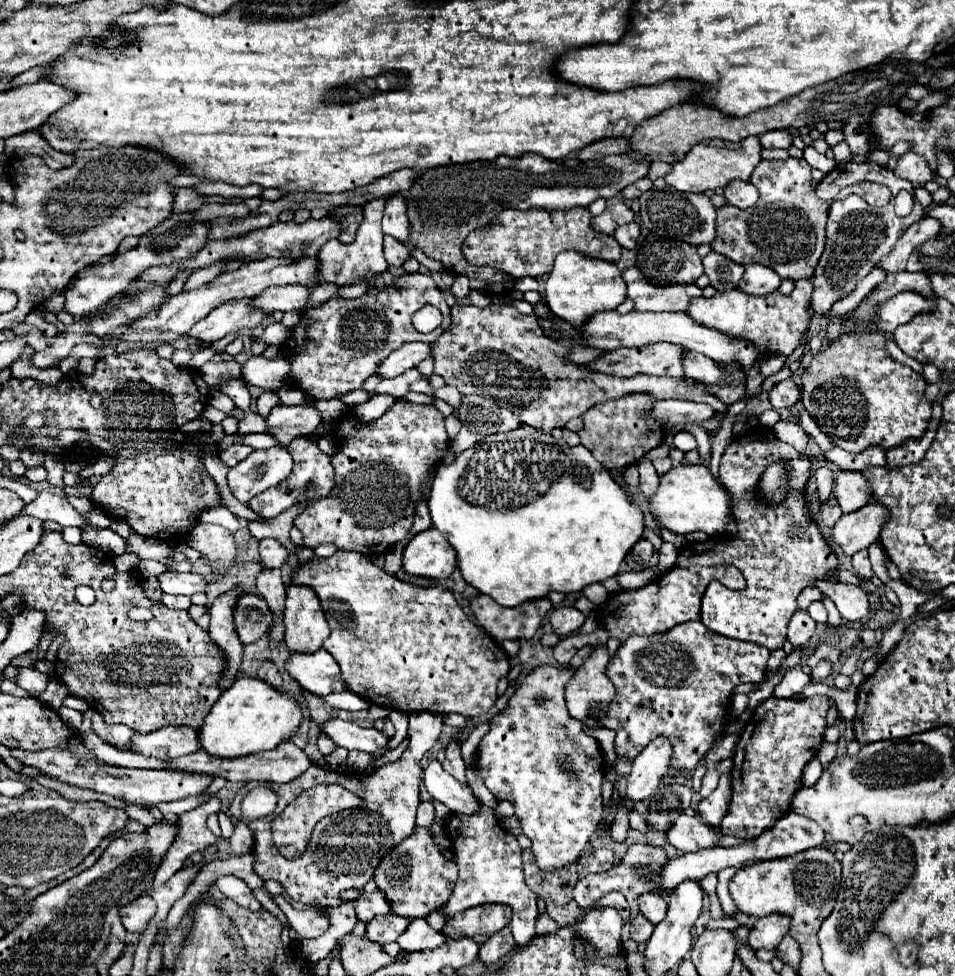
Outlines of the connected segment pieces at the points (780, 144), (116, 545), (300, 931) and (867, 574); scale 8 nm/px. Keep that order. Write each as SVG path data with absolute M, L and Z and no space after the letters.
M773 130L763 134L759 140L763 148L791 148L793 136L787 130Z
M83 530L83 542L87 546L93 546L93 548L99 548L111 556L123 556L127 550L125 550L125 540L113 532L113 530Z
M273 896L273 902L279 906L279 910L287 916L291 928L297 932L299 940L305 938L319 938L330 926L329 918L321 910L295 910L283 896Z
M861 550L861 552L853 554L853 570L855 570L859 576L863 576L863 578L871 578L871 576L873 576L873 568L871 568L867 550Z

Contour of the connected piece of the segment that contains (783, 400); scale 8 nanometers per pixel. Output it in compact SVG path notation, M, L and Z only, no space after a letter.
M787 378L779 382L771 392L769 392L769 402L773 404L775 410L785 410L795 406L801 400L801 390L795 384L793 378Z

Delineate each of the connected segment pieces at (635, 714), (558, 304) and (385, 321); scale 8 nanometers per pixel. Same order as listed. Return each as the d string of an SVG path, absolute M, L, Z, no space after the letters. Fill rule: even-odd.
M683 622L653 638L631 636L611 658L605 674L615 686L615 696L603 710L591 708L589 716L603 728L615 730L615 754L633 760L653 738L665 736L671 746L671 768L693 770L725 728L725 714L735 686L761 682L769 650L753 642L713 634L703 622Z
M561 252L555 258L555 266L545 282L545 302L549 310L571 326L581 326L595 312L615 310L619 304L625 302L625 298L625 282L615 262L587 258L577 252Z
M419 274L417 288L403 288L401 292L395 288L387 288L377 294L363 294L355 300L343 300L339 296L331 298L319 308L303 310L301 322L291 328L289 346L289 360L293 370L293 382L305 394L315 400L321 398L339 398L347 392L361 388L361 384L373 376L373 370L399 346L405 342L427 342L433 344L445 328L451 324L449 306L435 286L433 278ZM423 306L435 306L443 322L437 330L429 334L421 334L413 328L411 318Z

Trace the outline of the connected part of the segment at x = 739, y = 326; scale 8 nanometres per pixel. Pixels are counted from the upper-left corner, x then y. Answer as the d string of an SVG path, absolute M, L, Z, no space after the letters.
M811 280L797 282L795 290L789 296L783 296L779 292L767 296L749 296L735 288L735 290L715 292L713 298L703 298L703 296L693 298L693 302L689 302L685 312L701 326L709 326L719 332L725 332L731 338L741 338L751 342L761 352L761 356L771 356L771 354L789 356L801 344L803 334L811 326L811 316L809 316L811 292L813 292Z

